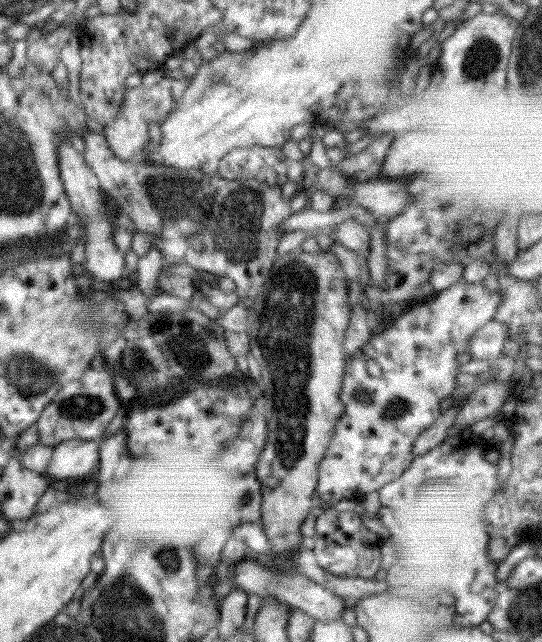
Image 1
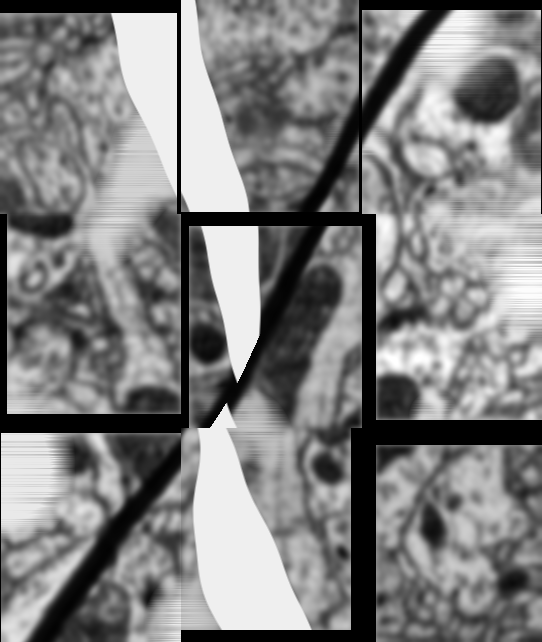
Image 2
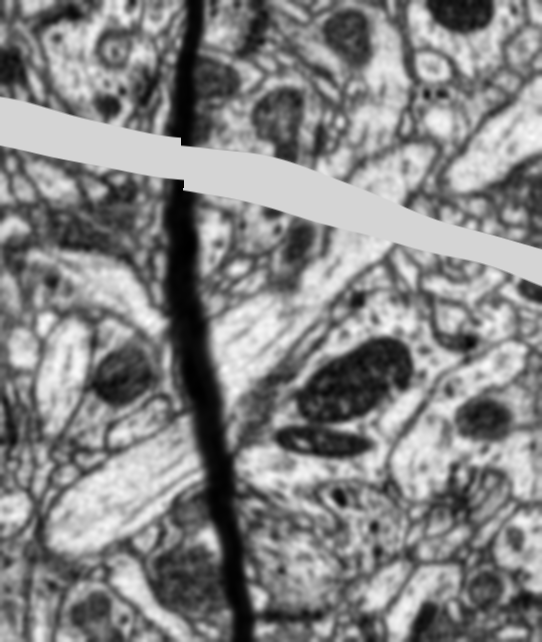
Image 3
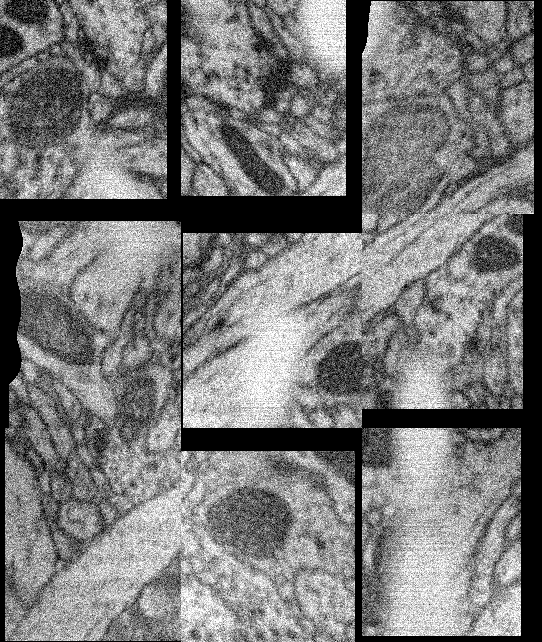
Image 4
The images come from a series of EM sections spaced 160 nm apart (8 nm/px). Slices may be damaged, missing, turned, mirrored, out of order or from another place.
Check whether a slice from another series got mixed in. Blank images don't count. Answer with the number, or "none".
none

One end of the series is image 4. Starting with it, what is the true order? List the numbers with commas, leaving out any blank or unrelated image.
4, 3, 2, 1

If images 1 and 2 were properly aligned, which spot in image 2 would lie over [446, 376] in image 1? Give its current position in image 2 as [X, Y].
[451, 376]

